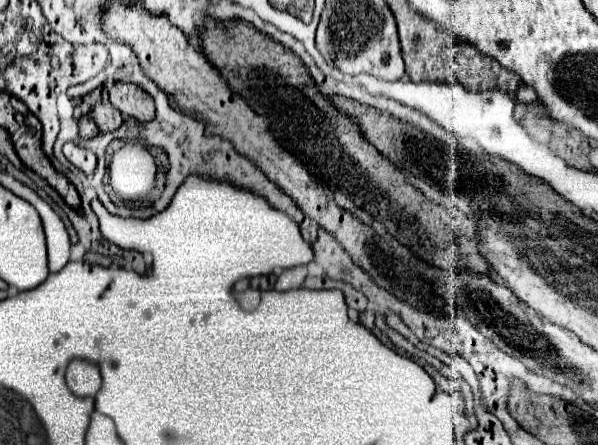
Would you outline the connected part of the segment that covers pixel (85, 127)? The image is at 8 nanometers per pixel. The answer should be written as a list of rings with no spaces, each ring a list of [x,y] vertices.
[[[82,116],[78,120],[78,124],[80,124],[80,136],[82,138],[94,138],[94,136],[98,136],[98,126],[94,124],[94,120],[90,116]]]

